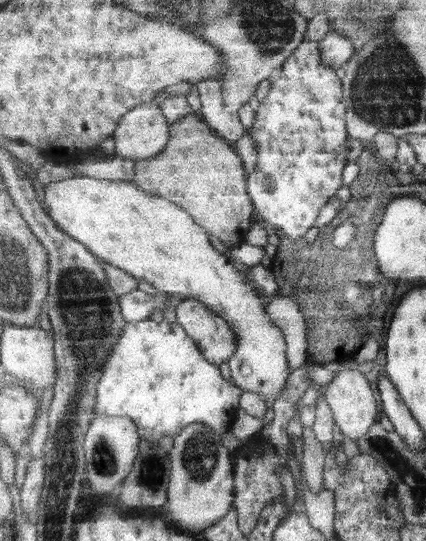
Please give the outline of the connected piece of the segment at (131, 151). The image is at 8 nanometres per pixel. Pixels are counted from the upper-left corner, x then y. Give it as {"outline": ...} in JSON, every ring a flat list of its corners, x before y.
{"outline":[[157,104,137,106,122,117,114,134,118,157,151,160,167,148,170,122]]}

